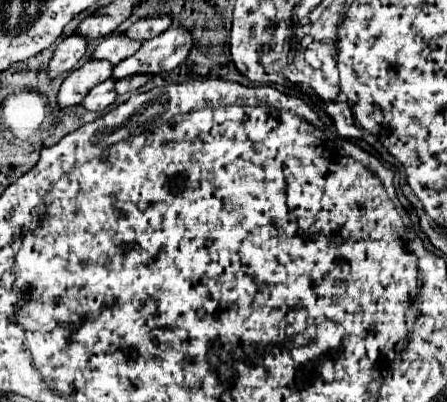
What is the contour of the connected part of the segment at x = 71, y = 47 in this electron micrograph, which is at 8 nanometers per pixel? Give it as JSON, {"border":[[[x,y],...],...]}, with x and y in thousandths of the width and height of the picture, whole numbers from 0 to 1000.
{"border":[[[159,85],[159,90],[145,90],[145,100],[132,104],[114,154],[110,154],[110,189],[123,194],[132,189],[136,179],[150,179],[150,174],[163,174],[168,159],[186,144],[190,124],[195,124],[195,95],[181,90],[181,85]]]}

